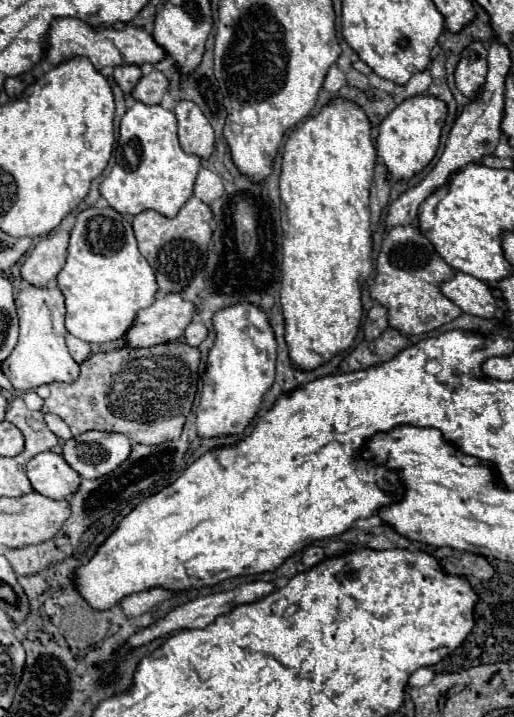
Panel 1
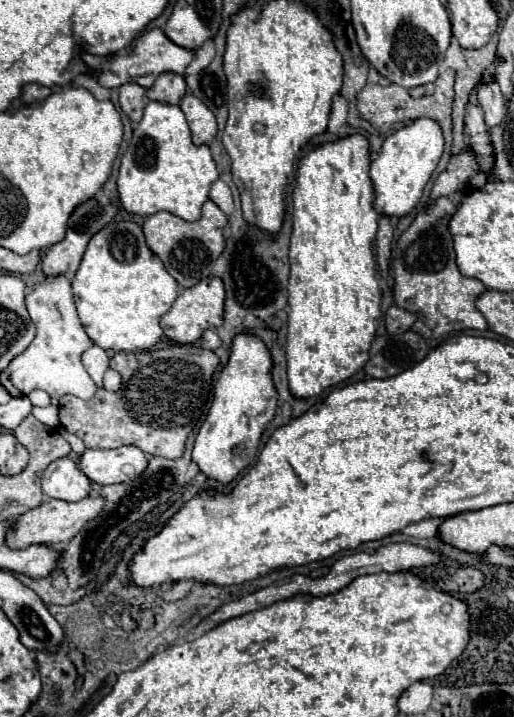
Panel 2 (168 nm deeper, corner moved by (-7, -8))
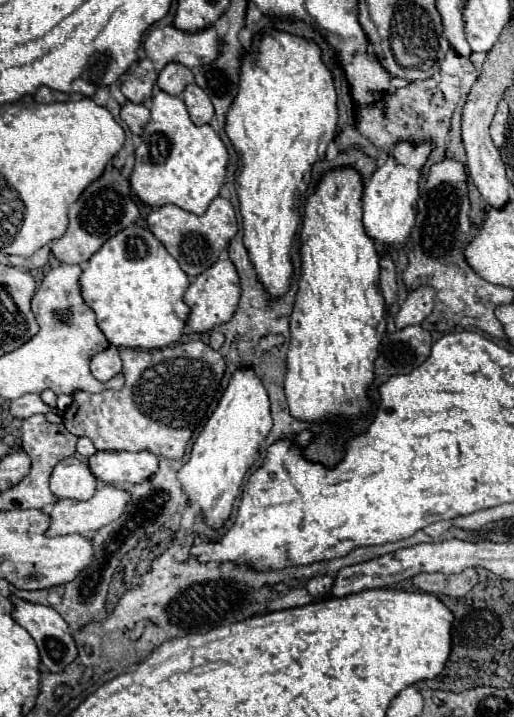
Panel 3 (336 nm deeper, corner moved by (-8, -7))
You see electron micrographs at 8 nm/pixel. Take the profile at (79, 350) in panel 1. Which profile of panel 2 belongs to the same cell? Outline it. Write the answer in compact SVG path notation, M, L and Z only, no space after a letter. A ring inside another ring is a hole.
M92 346L82 354L82 364L86 368L86 372L92 376L92 380L96 382L96 386L102 386L102 376L108 370L108 356L102 348Z

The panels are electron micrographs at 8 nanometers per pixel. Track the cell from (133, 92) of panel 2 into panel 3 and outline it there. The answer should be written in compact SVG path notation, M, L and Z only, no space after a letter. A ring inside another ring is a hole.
M127 101L127 105L121 109L121 119L127 123L131 133L141 135L145 125L149 123L151 115L149 115L149 109L145 105L137 105L137 103Z

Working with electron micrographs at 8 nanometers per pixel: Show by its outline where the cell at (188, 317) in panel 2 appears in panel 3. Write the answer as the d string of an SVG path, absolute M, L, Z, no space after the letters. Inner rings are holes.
M219 259L207 271L197 275L185 293L185 303L191 307L187 325L197 333L205 333L215 325L227 323L237 311L237 303L239 303L239 275L231 259Z

